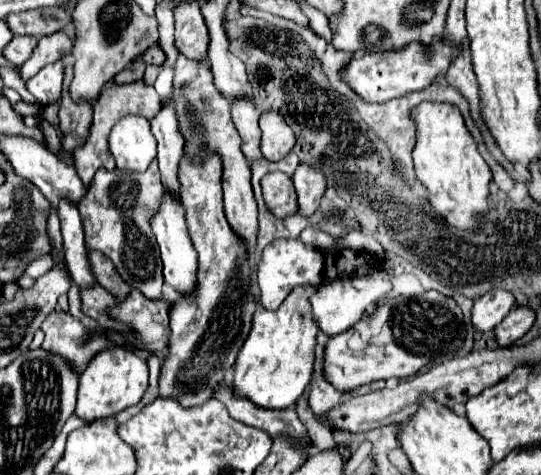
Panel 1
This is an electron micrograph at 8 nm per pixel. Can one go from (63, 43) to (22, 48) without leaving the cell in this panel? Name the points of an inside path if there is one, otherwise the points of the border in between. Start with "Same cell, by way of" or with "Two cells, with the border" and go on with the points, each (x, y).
Two cells, with the border (19, 68), (22, 65), (24, 65), (24, 63), (32, 56), (32, 53), (34, 52), (34, 49), (36, 48), (36, 45), (38, 44), (39, 40)

